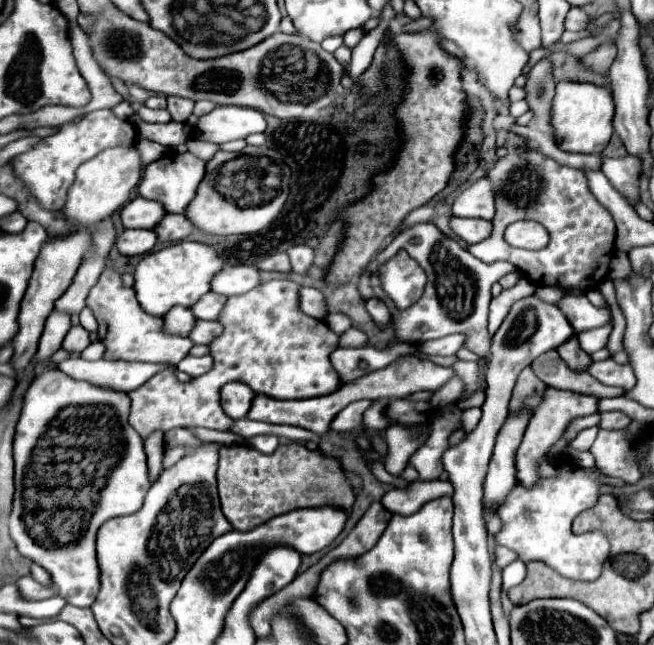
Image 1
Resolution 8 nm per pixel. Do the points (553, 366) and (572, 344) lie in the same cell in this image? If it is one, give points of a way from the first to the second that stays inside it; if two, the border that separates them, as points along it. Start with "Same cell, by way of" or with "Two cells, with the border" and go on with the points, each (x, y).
Two cells, with the border (557, 350), (557, 353), (559, 353), (561, 359), (565, 361), (565, 363), (574, 372), (584, 371)

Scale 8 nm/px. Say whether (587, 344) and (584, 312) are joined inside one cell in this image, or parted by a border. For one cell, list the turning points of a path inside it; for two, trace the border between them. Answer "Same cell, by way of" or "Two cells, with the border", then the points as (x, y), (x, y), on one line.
Two cells, with the border (577, 334), (585, 331), (590, 331), (591, 329), (598, 329), (599, 327), (603, 327), (605, 325), (613, 324)

